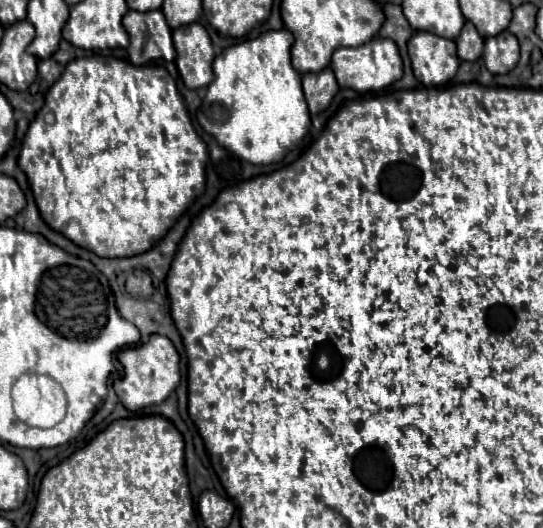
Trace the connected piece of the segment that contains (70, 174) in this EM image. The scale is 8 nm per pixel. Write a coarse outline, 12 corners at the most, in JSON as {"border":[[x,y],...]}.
{"border":[[71,60],[19,168],[103,258],[151,250],[205,190],[163,66]]}

